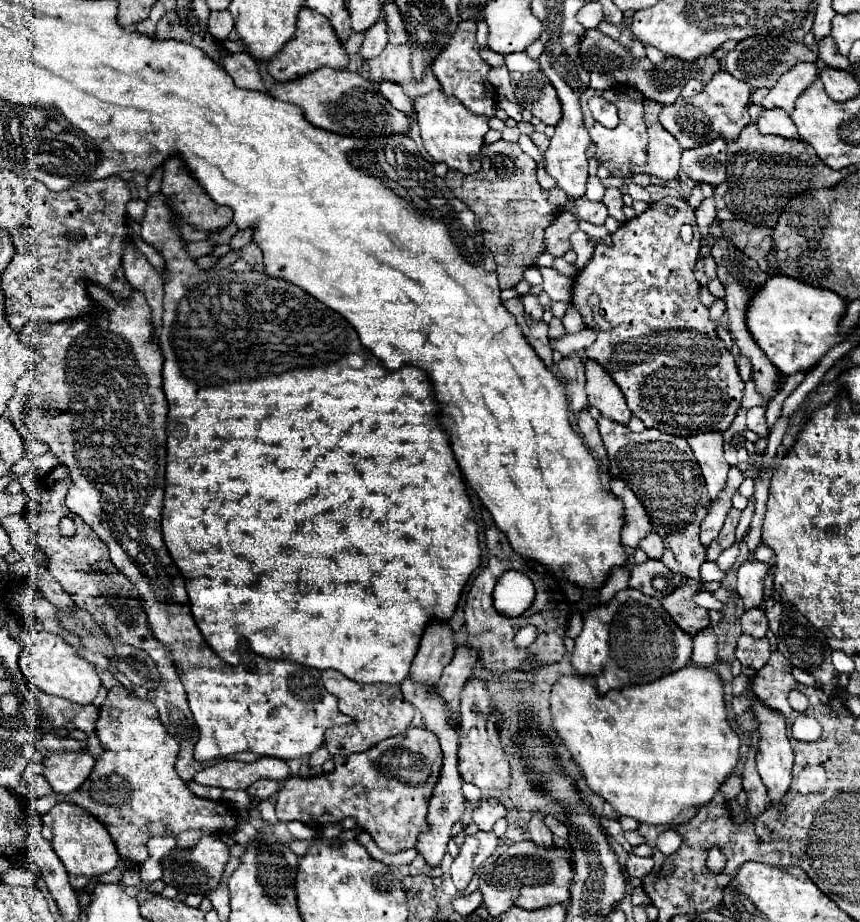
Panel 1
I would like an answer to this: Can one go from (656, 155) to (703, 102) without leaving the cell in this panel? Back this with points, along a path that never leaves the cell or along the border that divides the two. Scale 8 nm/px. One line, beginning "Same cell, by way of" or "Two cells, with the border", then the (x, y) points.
Two cells, with the border (662, 107), (659, 116), (661, 126), (667, 132), (670, 132), (684, 149)

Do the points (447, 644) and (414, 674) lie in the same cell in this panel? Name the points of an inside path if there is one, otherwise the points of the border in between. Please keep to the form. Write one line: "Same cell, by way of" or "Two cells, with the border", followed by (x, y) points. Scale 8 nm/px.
Same cell, by way of (437, 656)

